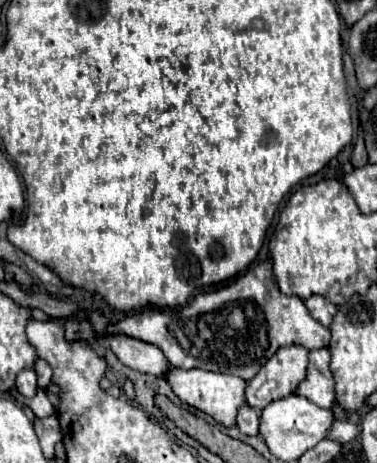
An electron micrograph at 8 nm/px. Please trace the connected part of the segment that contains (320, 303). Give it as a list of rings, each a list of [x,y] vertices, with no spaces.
[[[313,295],[313,297],[305,299],[305,307],[309,309],[311,317],[315,321],[319,321],[323,327],[329,327],[333,317],[335,317],[335,313],[337,313],[337,307],[329,299],[325,299],[321,295]]]

